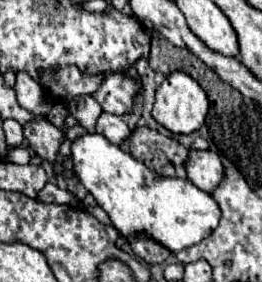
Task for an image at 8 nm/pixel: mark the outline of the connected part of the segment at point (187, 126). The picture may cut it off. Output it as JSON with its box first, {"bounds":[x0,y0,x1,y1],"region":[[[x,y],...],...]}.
{"bounds":[153,71,209,133],"region":[[[173,71],[171,75],[165,77],[165,81],[157,87],[155,91],[155,103],[153,103],[153,119],[161,123],[165,129],[171,133],[193,133],[205,123],[205,115],[209,109],[209,99],[205,91],[199,87],[199,83],[183,73],[183,71]]]}

